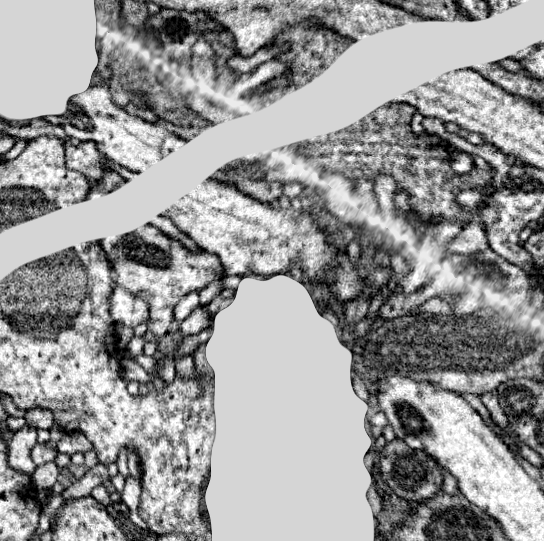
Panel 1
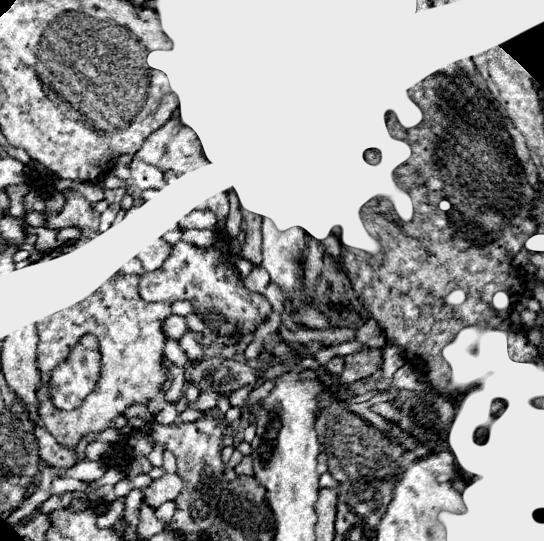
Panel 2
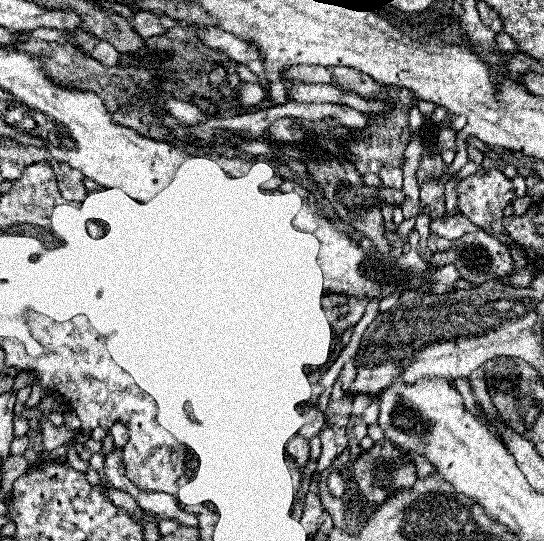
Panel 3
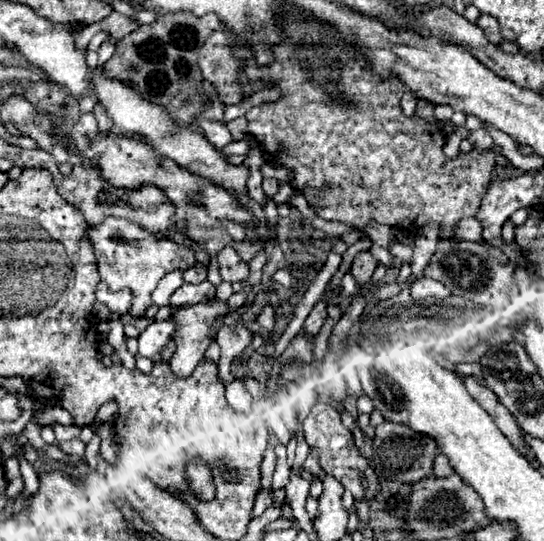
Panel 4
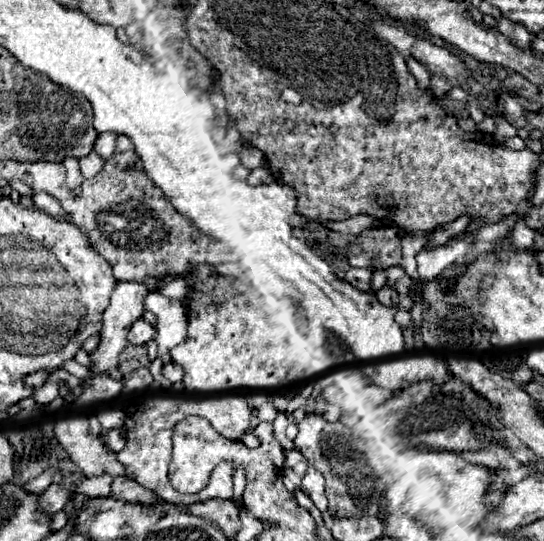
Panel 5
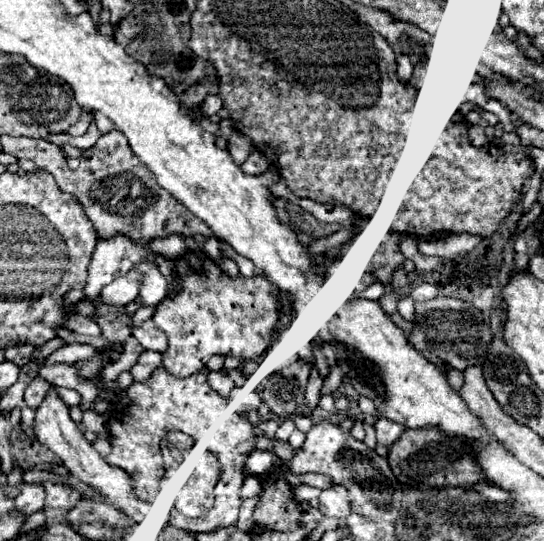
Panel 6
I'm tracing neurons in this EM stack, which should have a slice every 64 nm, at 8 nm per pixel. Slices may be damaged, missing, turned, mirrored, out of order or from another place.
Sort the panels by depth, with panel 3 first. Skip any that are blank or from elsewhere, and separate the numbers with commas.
3, 1, 4, 2, 6, 5

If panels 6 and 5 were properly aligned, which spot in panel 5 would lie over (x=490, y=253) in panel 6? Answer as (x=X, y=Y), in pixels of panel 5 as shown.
(x=490, y=249)

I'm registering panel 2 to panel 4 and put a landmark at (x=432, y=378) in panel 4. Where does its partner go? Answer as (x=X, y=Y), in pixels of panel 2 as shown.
(x=304, y=474)

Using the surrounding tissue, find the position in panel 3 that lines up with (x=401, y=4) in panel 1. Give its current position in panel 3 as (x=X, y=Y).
(x=423, y=34)

